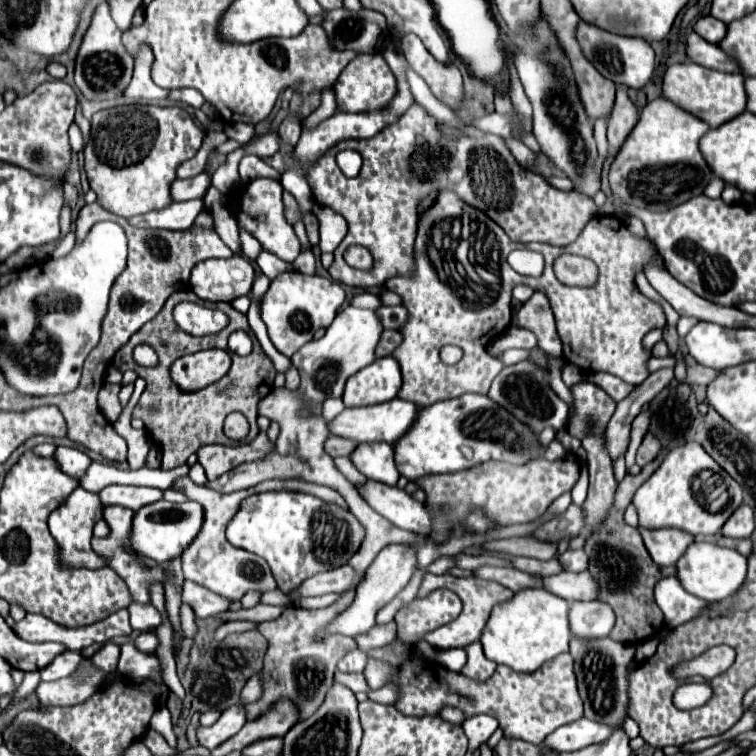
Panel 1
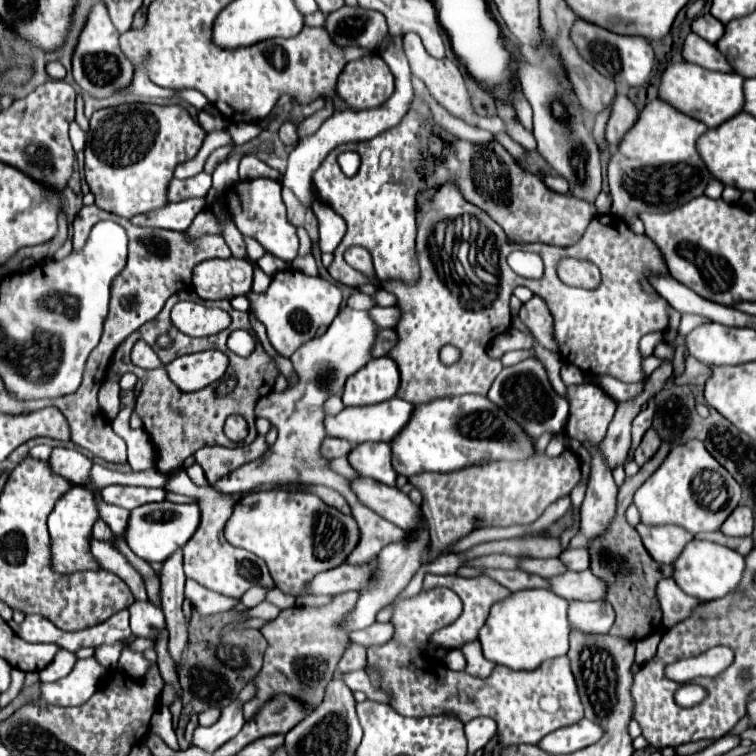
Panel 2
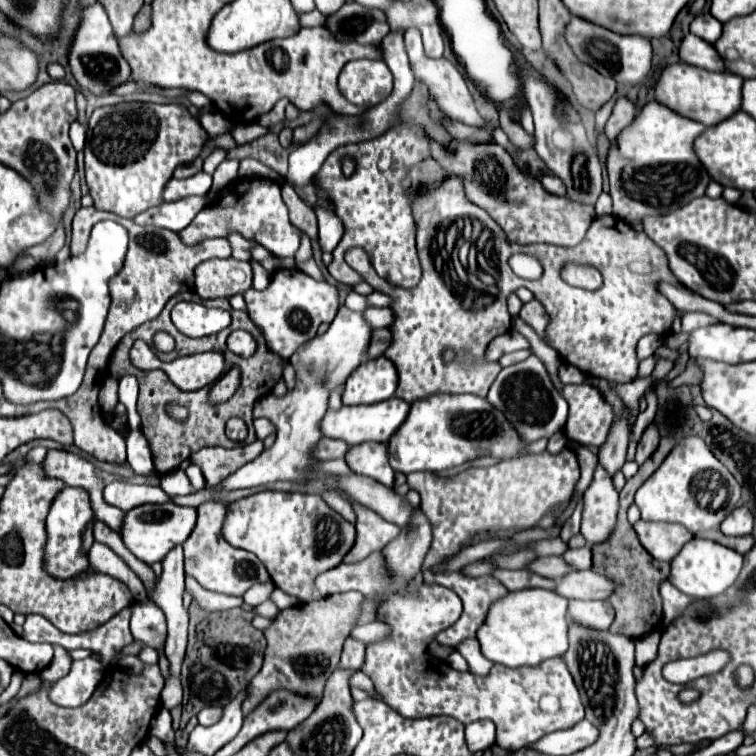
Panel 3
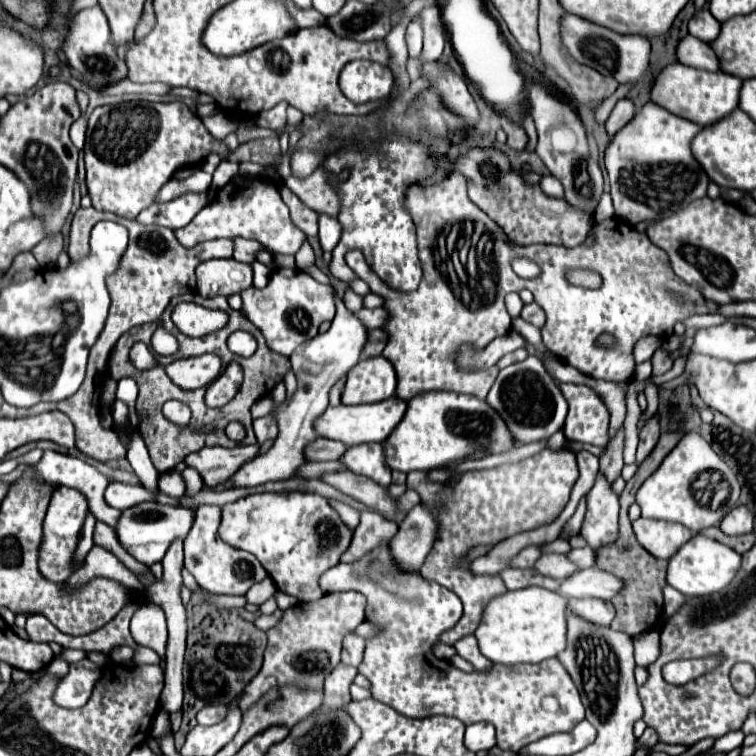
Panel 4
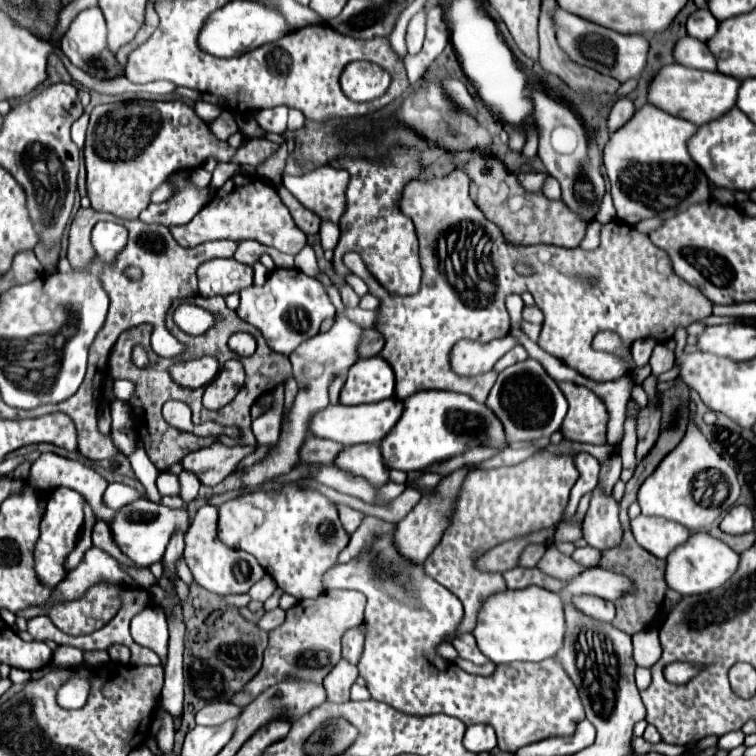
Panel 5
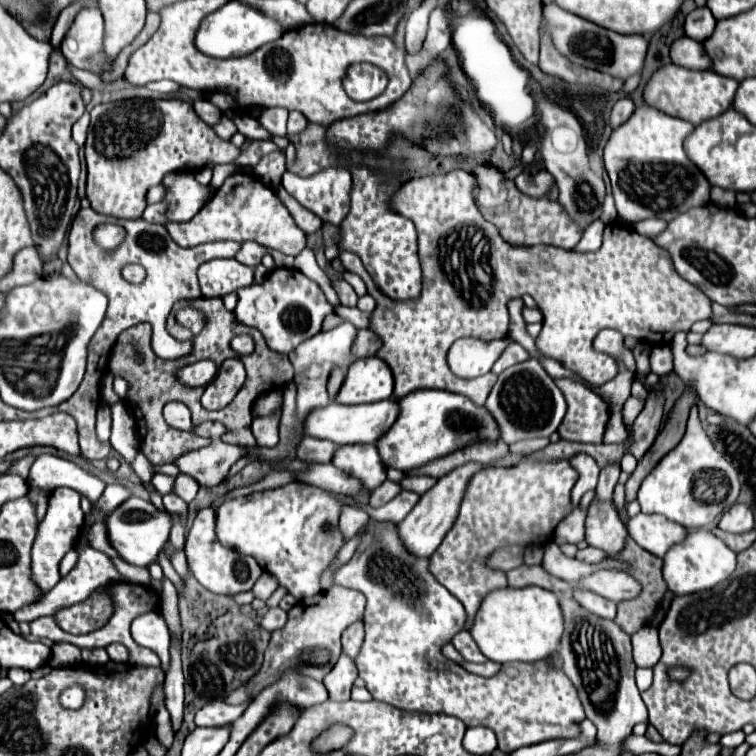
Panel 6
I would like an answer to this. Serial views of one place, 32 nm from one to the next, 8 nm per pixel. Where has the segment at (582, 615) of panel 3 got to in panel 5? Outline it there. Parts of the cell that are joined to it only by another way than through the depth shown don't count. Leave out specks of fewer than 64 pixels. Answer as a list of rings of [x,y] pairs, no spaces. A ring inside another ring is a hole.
[[[574,596],[572,602],[576,604],[576,608],[580,608],[584,614],[596,618],[596,620],[604,620],[604,622],[612,622],[616,610],[614,604],[598,598],[598,596]]]

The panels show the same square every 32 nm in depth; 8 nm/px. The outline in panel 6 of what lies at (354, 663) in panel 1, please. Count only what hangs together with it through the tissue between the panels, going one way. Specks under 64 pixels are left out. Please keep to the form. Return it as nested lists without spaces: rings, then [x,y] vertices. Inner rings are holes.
[[[356,620],[342,632],[342,652],[348,654],[350,658],[356,658],[362,642],[364,642],[364,622]]]

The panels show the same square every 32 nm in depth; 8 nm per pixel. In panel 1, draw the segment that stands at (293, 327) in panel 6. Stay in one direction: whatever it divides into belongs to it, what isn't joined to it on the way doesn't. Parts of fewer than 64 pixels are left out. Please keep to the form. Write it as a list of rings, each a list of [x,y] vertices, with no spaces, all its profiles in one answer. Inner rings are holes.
[[[296,270],[278,274],[268,292],[260,300],[260,318],[268,328],[268,336],[276,350],[284,356],[292,356],[300,346],[314,338],[318,328],[328,328],[344,304],[346,296],[338,282],[332,282],[322,276],[306,276]]]

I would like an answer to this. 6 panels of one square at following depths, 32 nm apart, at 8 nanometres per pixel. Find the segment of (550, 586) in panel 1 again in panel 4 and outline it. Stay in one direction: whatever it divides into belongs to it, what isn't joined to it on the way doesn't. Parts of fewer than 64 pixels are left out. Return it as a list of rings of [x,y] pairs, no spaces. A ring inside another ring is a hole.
[[[588,568],[588,570],[580,570],[574,576],[562,580],[558,592],[566,598],[576,596],[576,598],[612,600],[622,588],[624,588],[622,578],[610,572],[602,572],[598,568]]]

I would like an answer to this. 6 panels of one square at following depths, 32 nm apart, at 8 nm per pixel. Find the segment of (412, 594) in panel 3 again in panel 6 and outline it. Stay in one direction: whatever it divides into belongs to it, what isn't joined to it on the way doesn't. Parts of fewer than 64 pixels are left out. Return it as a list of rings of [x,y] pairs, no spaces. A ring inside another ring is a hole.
[[[372,520],[362,532],[360,544],[352,560],[336,572],[334,584],[354,588],[366,596],[367,603],[363,615],[365,637],[364,644],[356,656],[356,668],[374,700],[388,702],[400,710],[418,710],[426,714],[442,712],[448,716],[456,716],[468,728],[474,726],[492,728],[498,738],[498,748],[506,754],[522,746],[532,746],[546,740],[580,736],[580,722],[586,718],[584,708],[578,700],[576,688],[572,688],[572,682],[564,676],[560,668],[548,662],[504,664],[496,676],[484,678],[468,672],[466,668],[448,660],[442,654],[442,646],[448,644],[454,634],[464,630],[468,616],[458,598],[452,596],[430,574],[428,564],[430,564],[428,558],[414,556],[404,548],[396,524]]]

